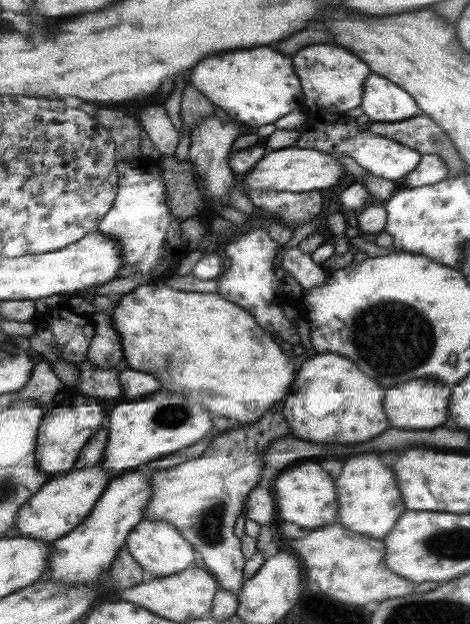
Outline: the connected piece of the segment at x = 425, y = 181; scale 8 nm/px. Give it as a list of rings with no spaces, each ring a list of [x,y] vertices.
[[[423,155],[420,166],[402,180],[399,188],[431,186],[447,179],[448,168],[438,155]]]

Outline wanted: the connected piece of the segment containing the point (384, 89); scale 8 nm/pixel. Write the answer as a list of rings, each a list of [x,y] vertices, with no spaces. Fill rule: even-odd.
[[[378,74],[368,78],[368,86],[364,86],[363,102],[362,110],[369,116],[370,122],[397,123],[418,114],[414,98]]]

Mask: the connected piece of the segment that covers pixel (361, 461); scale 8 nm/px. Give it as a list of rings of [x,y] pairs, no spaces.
[[[374,454],[352,456],[344,464],[344,470],[336,480],[336,490],[340,490],[340,524],[368,538],[383,540],[392,532],[396,521],[400,520],[407,508],[402,500],[400,484],[396,484],[394,472],[384,466]]]

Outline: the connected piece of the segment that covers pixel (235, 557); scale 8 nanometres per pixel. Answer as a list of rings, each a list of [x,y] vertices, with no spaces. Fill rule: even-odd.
[[[272,410],[268,414],[262,414],[258,422],[240,424],[240,422],[234,421],[230,423],[230,428],[232,430],[224,436],[218,436],[212,442],[212,448],[208,448],[206,454],[202,454],[200,458],[182,462],[182,464],[178,464],[178,466],[171,469],[154,471],[153,476],[150,477],[153,494],[150,497],[147,512],[144,513],[144,519],[172,522],[178,528],[180,534],[188,542],[191,542],[196,550],[200,551],[207,570],[215,575],[219,588],[226,589],[238,597],[244,586],[243,574],[247,558],[244,557],[241,540],[234,533],[235,524],[238,517],[245,512],[251,492],[258,487],[256,484],[260,480],[262,466],[266,466],[264,460],[262,460],[264,449],[278,437],[288,436],[288,434],[292,437],[292,428],[288,424],[288,420],[284,418],[283,412],[280,414],[280,412],[272,412]]]

